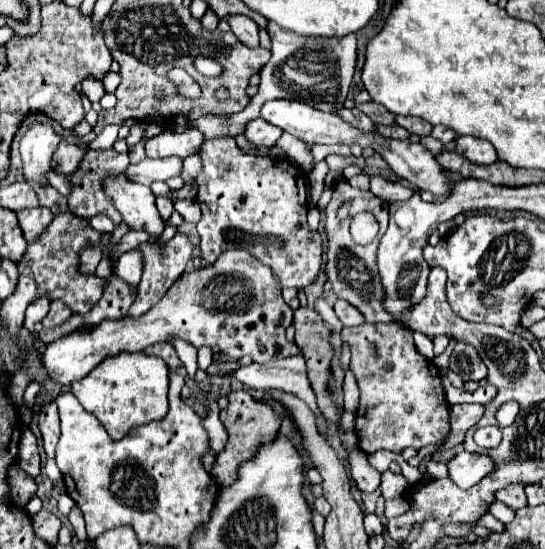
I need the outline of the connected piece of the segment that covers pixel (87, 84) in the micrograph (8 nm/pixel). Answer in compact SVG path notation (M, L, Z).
M87 78L87 80L83 80L83 90L81 90L91 102L99 102L101 100L101 96L105 94L105 90L103 90L103 82L97 82L97 80L93 80L93 78Z

